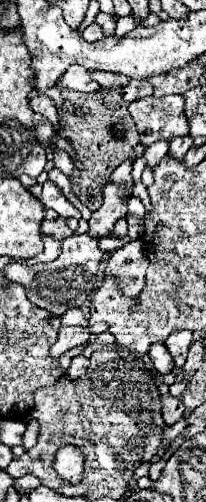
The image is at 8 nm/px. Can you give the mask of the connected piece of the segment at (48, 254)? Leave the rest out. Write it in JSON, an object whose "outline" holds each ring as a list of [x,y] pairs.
{"outline":[[[44,238],[44,250],[42,250],[40,254],[36,254],[36,256],[30,258],[30,260],[18,260],[18,262],[22,262],[24,266],[30,266],[30,264],[54,260],[58,254],[60,254],[60,242],[54,240],[54,238]]]}

